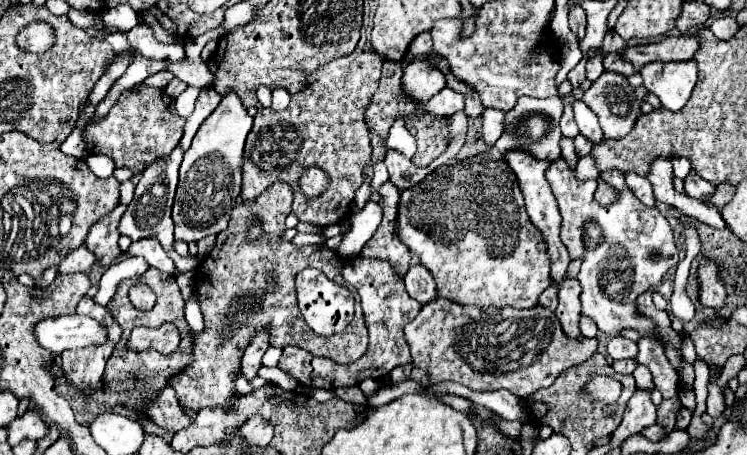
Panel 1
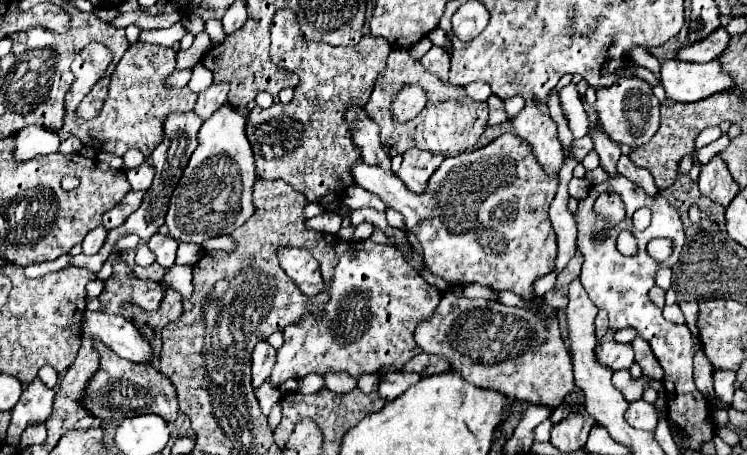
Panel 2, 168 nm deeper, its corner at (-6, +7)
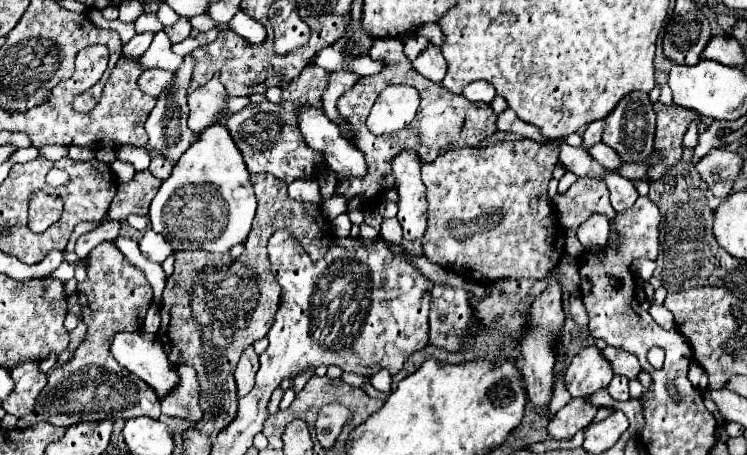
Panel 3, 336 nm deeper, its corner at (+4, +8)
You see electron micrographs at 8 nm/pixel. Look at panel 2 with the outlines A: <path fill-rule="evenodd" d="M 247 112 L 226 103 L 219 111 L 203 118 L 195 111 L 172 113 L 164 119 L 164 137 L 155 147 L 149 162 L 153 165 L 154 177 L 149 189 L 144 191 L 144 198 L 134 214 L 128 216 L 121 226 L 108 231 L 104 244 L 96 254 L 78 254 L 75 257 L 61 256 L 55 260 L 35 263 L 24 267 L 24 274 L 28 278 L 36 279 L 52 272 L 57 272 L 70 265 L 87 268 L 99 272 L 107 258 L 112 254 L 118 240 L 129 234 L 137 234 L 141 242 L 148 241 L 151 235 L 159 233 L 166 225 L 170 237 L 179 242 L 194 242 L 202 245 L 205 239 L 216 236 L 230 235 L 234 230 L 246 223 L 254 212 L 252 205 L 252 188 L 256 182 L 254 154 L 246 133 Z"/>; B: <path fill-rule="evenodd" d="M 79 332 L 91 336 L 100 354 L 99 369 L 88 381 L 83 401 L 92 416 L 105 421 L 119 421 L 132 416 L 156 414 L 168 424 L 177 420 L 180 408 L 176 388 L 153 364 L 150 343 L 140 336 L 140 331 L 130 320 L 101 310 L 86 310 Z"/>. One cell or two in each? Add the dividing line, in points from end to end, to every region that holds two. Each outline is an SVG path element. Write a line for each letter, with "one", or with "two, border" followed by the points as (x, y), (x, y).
A: two, border (204, 118), (196, 135), (197, 145), (170, 195), (164, 217), (166, 224)
B: two, border (94, 341), (96, 339), (104, 343), (120, 357), (136, 362), (152, 362)

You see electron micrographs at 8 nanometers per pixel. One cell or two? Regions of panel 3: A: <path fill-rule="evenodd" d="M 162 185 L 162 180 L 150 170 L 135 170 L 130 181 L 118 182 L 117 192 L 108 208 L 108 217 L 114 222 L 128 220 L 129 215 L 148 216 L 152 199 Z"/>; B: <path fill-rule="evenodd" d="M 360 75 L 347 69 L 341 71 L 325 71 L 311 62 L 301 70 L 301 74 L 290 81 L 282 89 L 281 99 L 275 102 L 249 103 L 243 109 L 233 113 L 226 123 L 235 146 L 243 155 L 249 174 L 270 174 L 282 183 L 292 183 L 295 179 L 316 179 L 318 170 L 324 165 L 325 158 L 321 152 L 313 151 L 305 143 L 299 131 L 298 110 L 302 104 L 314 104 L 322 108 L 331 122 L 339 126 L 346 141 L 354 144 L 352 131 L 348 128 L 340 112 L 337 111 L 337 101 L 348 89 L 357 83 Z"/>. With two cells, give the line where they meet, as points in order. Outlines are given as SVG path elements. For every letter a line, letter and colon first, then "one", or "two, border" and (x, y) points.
A: one
B: two, border (328, 72), (326, 85), (320, 94), (321, 107)

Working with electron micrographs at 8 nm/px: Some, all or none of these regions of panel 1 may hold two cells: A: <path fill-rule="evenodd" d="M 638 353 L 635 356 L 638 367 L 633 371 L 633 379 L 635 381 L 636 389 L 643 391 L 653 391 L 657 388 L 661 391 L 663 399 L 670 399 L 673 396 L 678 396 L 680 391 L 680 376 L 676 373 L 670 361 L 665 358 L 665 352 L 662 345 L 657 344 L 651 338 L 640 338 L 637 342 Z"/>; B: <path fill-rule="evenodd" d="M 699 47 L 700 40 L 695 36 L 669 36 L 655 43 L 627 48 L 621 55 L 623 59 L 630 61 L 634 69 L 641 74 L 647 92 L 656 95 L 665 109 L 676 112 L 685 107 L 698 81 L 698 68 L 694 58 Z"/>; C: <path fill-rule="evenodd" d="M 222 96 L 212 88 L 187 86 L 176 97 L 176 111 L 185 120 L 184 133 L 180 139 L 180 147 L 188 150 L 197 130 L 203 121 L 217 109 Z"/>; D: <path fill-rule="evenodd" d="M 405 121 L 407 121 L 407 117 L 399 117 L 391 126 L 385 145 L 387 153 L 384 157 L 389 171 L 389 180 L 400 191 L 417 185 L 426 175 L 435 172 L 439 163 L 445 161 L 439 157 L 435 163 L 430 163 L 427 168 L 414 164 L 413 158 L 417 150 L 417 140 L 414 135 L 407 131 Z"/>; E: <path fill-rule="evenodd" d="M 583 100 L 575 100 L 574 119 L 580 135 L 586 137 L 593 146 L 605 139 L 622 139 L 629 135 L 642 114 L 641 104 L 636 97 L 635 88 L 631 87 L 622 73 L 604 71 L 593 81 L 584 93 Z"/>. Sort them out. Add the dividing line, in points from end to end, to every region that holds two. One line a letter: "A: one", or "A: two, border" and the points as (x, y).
A: two, border (638, 364), (641, 363), (649, 371), (653, 384), (656, 387)
B: two, border (693, 60), (648, 62), (637, 71)
C: two, border (201, 87), (192, 110), (185, 120)
D: two, border (387, 152), (390, 149), (396, 149), (412, 159)
E: two, border (583, 100), (584, 104), (597, 118), (604, 137)

